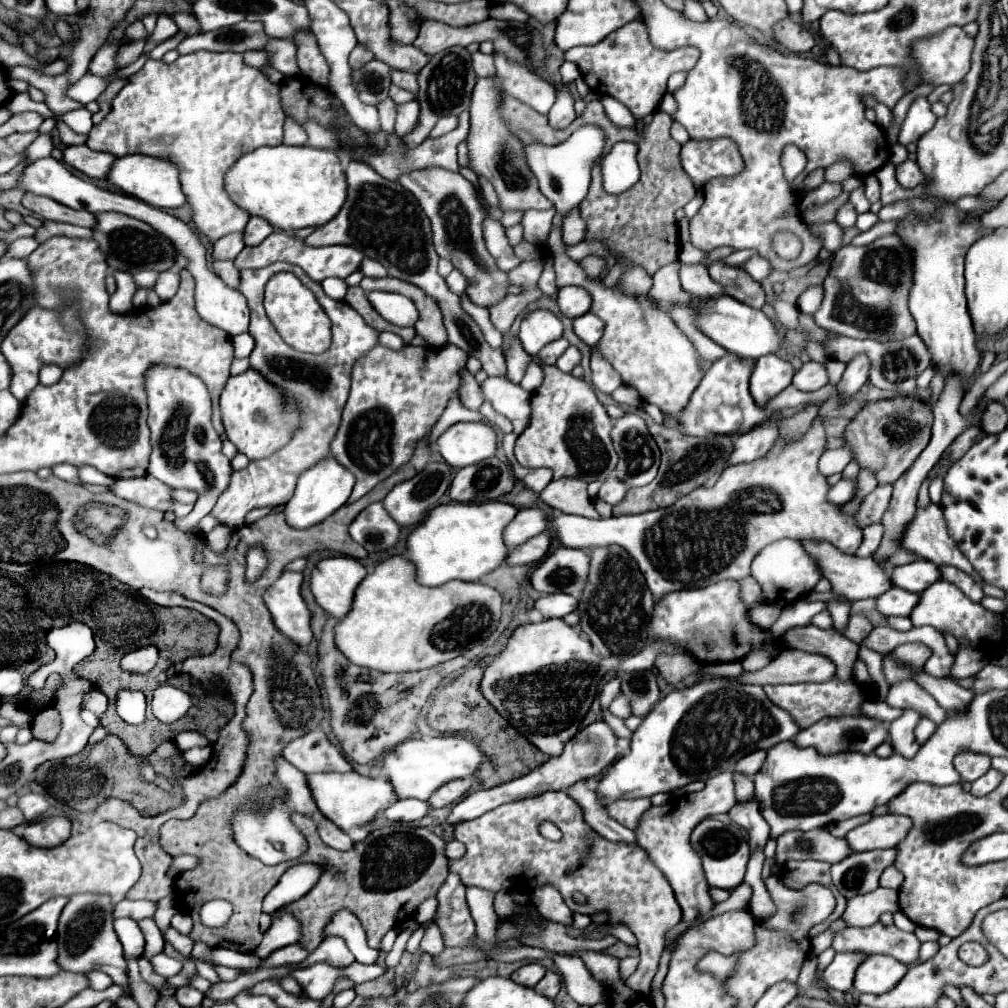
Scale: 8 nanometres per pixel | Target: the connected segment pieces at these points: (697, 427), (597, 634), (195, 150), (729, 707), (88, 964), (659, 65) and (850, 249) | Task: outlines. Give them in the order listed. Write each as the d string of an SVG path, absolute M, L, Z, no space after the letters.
M728 354L722 360L714 362L710 370L704 374L702 382L690 396L688 406L680 412L678 428L682 434L688 436L708 436L708 434L744 434L762 420L770 418L772 414L764 408L758 408L750 396L748 380L750 380L752 364L746 358L736 354Z
M617 545L586 548L590 552L590 576L578 604L582 630L602 656L632 656L648 644L648 622L654 614L654 596L632 556Z
M200 50L178 56L178 60L172 64L150 58L144 68L136 72L118 92L110 114L90 130L86 144L92 150L110 152L114 156L148 154L176 164L180 170L182 190L186 192L186 200L192 208L192 220L198 232L214 244L230 232L240 232L250 218L248 212L238 208L224 192L224 172L234 164L234 160L250 150L256 150L258 146L282 144L284 118L286 114L282 112L280 104L280 84L270 82L258 68L248 66L242 54Z
M712 678L696 682L688 688L670 692L666 698L662 698L650 714L644 718L644 722L638 726L638 730L632 736L632 748L626 756L622 756L618 762L610 766L606 776L598 784L598 800L602 806L610 804L610 800L636 800L636 798L652 798L660 792L674 792L694 780L708 780L710 776L716 776L724 770L732 770L734 764L754 750L768 750L778 742L792 740L798 734L796 722L786 714L782 708L774 706L762 686L750 686L750 684L738 684L730 678Z
M82 892L82 894L70 896L68 904L60 914L60 924L56 932L58 964L70 972L102 970L116 984L122 984L128 988L126 960L122 956L122 944L112 928L112 912L114 912L114 902L106 894Z
M640 19L633 20L614 30L602 42L594 46L576 46L564 54L566 62L574 62L584 82L598 94L606 94L622 102L636 118L644 118L658 110L662 96L666 94L666 82L670 74L680 70L692 70L700 52L694 46L682 46L672 52L664 52L654 48L648 42L648 32Z
M884 236L868 246L846 244L836 250L830 272L824 280L824 300L814 320L820 328L860 338L860 340L906 340L916 334L914 318L908 310L908 296L912 288L914 260L910 246L900 236Z

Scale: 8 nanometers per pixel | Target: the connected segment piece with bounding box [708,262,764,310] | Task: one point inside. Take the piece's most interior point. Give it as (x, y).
(738, 284)

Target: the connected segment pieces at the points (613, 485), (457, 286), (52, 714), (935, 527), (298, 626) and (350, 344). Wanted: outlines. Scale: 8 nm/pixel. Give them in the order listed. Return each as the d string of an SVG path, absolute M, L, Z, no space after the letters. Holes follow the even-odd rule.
M608 478L604 484L602 484L602 488L600 488L600 492L598 492L598 498L602 498L604 502L608 502L608 504L620 504L620 500L626 496L626 492L628 492L628 488L620 482L620 480L616 480L616 478Z
M452 270L452 272L448 274L446 284L448 284L448 288L450 288L452 292L456 292L456 294L462 294L462 292L466 290L466 278L464 278L458 270Z
M44 708L34 720L32 720L32 734L34 738L38 740L44 740L44 742L52 742L58 734L58 728L60 730L60 716L54 708Z
M930 504L926 510L918 510L918 512L916 512L916 518L914 518L912 524L908 526L906 536L904 536L904 540L902 540L902 548L908 548L908 550L912 550L914 554L932 560L934 564L950 564L950 566L956 566L956 568L964 570L966 574L970 574L970 576L982 586L982 590L984 590L986 594L1004 598L1004 592L1002 592L1000 588L988 586L988 584L978 576L978 572L974 572L974 568L970 568L970 562L966 560L966 556L962 556L962 552L958 552L958 546L954 544L954 540L950 540L950 534L948 534L948 528L946 528L946 520L942 520L942 510L940 510L936 504Z
M284 572L264 594L264 604L272 614L274 626L300 648L312 642L310 612L300 596L302 574Z
M274 262L262 270L242 270L240 278L242 278L240 292L246 296L248 308L250 308L248 332L256 340L256 346L250 354L250 368L254 368L258 374L262 374L276 388L282 388L286 398L294 406L298 406L300 424L284 448L280 448L278 452L274 452L272 456L268 456L264 460L250 460L250 464L244 470L232 472L232 482L230 482L228 490L218 498L218 504L212 510L212 514L220 522L224 522L228 528L244 526L246 512L250 512L254 508L274 508L274 506L286 504L294 494L298 476L302 472L306 472L308 468L312 468L314 464L318 464L320 460L330 456L330 442L334 440L334 436L338 432L338 424L342 420L342 408L348 400L352 368L354 368L356 360L366 356L366 352L370 352L370 348L374 348L374 344L378 344L378 332L374 328L370 328L364 322L364 318L354 308L350 308L350 304L332 300L330 296L326 296L322 286L318 282L310 280L310 276L306 276L306 272L302 272L302 268L298 268L294 264ZM276 272L296 274L316 294L324 312L332 320L332 348L328 352L324 352L324 354L296 352L278 336L276 328L268 320L264 306L262 306L264 286L266 286L268 278L274 276Z

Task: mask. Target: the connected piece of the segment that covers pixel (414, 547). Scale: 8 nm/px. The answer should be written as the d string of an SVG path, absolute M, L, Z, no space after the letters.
M504 502L446 504L432 508L422 524L412 528L406 540L406 558L416 568L418 584L440 586L450 580L476 582L480 576L498 568L508 554L502 530L516 512L514 506Z

